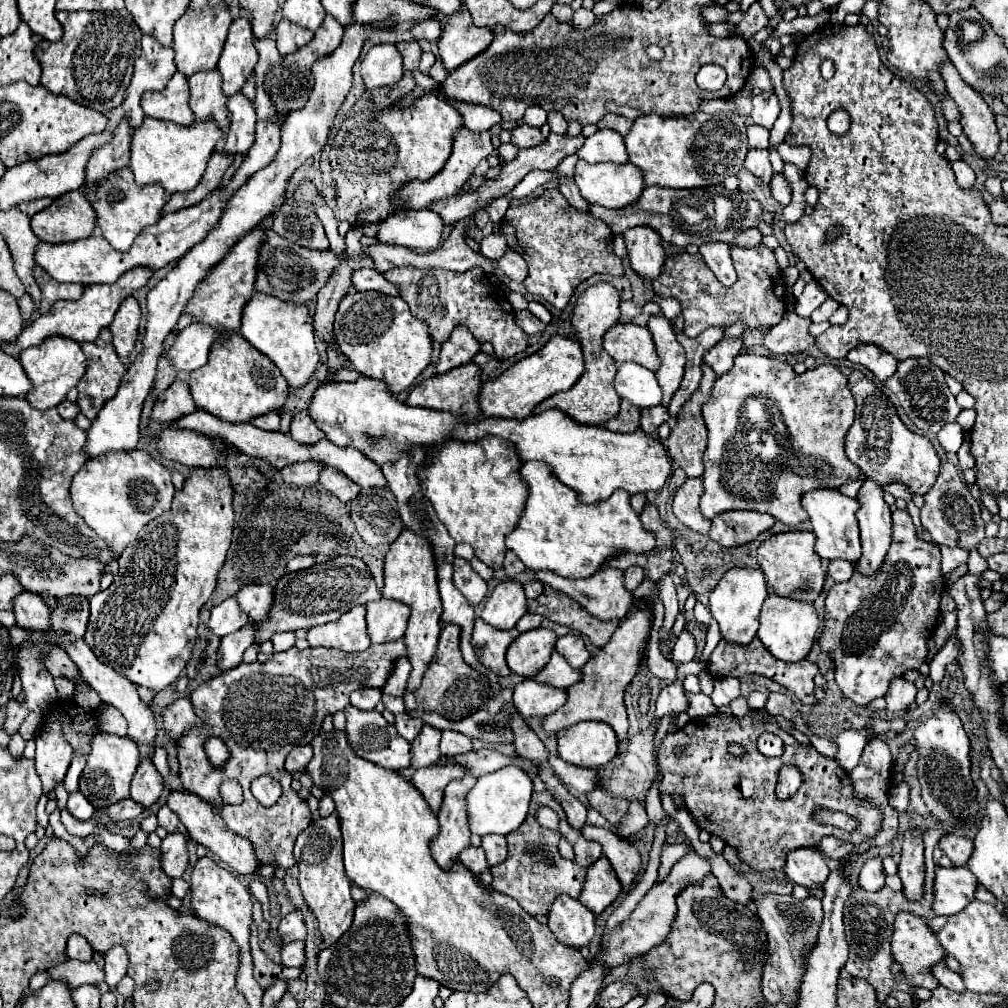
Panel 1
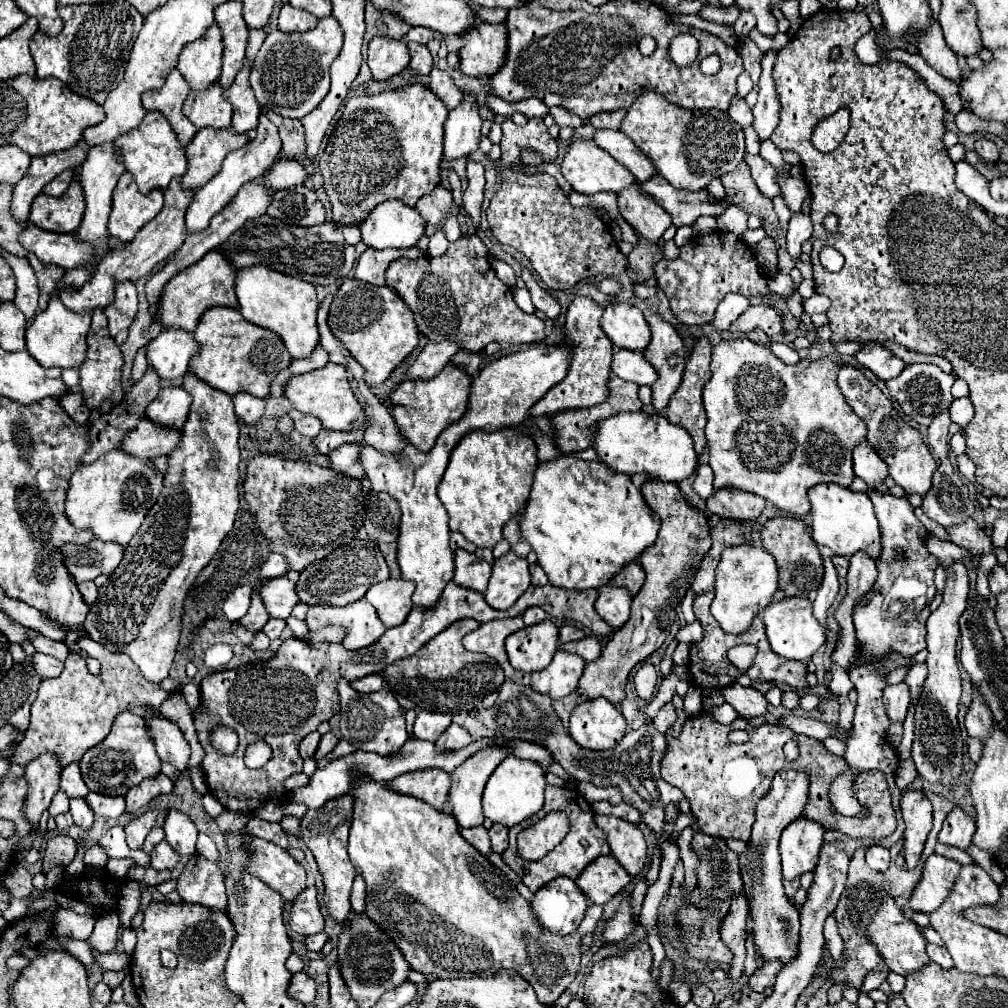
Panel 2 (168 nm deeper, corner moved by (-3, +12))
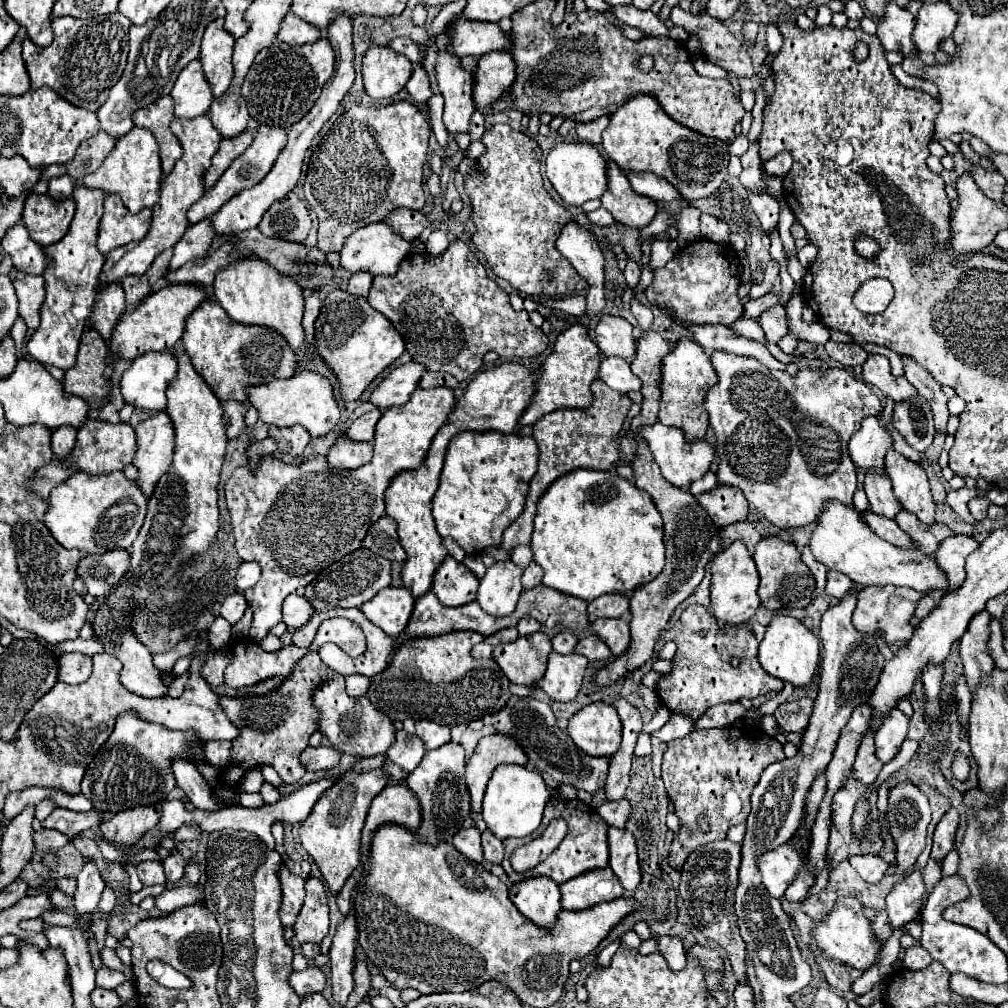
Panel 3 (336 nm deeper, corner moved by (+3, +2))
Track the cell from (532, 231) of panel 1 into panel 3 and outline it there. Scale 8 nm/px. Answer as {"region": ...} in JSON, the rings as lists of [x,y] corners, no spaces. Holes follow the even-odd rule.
{"region":[[[494,125],[492,129],[488,129],[482,137],[482,143],[488,149],[478,159],[482,175],[464,179],[464,189],[472,201],[472,221],[476,223],[476,233],[472,235],[476,249],[484,253],[486,261],[498,277],[510,281],[510,285],[522,293],[554,297],[558,293],[574,295],[584,291],[588,287],[586,279],[580,277],[576,269],[570,265],[570,261],[556,249],[556,239],[564,225],[572,221],[572,215],[560,203],[556,203],[544,189],[540,173],[542,149],[538,147],[538,143],[530,135],[514,131],[508,125]]]}

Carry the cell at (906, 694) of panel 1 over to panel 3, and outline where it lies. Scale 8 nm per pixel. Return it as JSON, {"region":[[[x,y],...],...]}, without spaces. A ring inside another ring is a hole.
{"region":[[[890,709],[882,729],[876,733],[876,757],[882,763],[888,763],[896,753],[902,741],[906,739],[908,733],[908,717],[900,709]]]}

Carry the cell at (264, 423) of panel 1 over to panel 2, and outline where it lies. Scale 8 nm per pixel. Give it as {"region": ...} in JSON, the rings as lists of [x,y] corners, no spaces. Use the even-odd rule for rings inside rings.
{"region":[[[236,393],[234,395],[234,405],[236,405],[236,415],[246,423],[254,425],[262,415],[264,415],[264,399],[252,397],[248,393]]]}

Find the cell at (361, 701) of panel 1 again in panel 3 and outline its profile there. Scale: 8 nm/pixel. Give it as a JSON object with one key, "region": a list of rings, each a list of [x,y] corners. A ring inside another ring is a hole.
{"region":[[[350,675],[350,677],[346,677],[346,693],[350,697],[366,695],[368,687],[370,687],[370,679],[364,677],[364,675]]]}

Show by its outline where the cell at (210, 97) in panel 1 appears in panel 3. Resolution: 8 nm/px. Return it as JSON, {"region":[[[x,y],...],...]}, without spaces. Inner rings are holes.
{"region":[[[200,115],[196,119],[180,119],[180,117],[174,117],[170,129],[180,139],[180,145],[184,149],[184,155],[176,161],[174,169],[162,181],[162,187],[160,187],[160,203],[154,207],[152,227],[150,227],[148,235],[144,239],[136,241],[136,243],[122,245],[122,247],[118,247],[118,249],[114,249],[114,251],[110,251],[106,255],[106,265],[104,265],[102,273],[100,273],[100,289],[104,289],[108,283],[116,283],[116,281],[120,281],[124,277],[130,277],[130,275],[144,275],[150,269],[150,265],[156,259],[156,255],[160,255],[162,251],[174,247],[182,239],[184,231],[188,229],[186,211],[204,193],[204,187],[202,187],[202,171],[206,167],[210,167],[210,159],[218,151],[218,145],[222,141],[222,135],[218,135],[218,129],[212,125],[212,121],[210,121],[208,115]]]}

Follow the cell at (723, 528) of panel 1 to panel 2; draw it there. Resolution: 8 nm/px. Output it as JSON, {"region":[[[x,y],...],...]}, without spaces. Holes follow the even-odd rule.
{"region":[[[720,489],[714,491],[706,501],[706,509],[722,519],[754,519],[764,511],[764,499],[742,489]]]}

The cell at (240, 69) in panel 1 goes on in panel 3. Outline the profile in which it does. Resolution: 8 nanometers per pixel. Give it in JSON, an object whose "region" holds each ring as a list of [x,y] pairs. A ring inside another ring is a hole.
{"region":[[[214,19],[212,23],[208,23],[202,39],[200,59],[206,79],[212,85],[214,97],[224,95],[234,79],[232,47],[234,47],[234,37],[224,29],[224,19]]]}

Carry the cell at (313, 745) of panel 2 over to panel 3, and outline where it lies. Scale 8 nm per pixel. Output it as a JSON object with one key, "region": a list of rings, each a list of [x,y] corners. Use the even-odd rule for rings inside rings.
{"region":[[[306,747],[300,755],[300,763],[304,765],[306,771],[326,771],[338,765],[338,751],[332,747]]]}

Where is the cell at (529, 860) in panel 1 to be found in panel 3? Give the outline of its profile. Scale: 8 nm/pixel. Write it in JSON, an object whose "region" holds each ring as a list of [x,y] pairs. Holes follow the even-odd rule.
{"region":[[[552,797],[548,803],[546,803],[546,811],[544,811],[544,819],[542,819],[542,825],[540,827],[546,827],[550,823],[550,819],[554,817],[562,817],[566,823],[568,823],[568,835],[564,837],[564,841],[558,845],[558,849],[548,855],[542,863],[538,863],[532,871],[528,873],[516,873],[512,871],[510,867],[510,853],[524,845],[528,839],[506,839],[504,841],[504,847],[506,847],[506,855],[504,855],[504,861],[502,861],[502,867],[506,871],[506,875],[510,877],[512,883],[520,883],[524,879],[534,879],[534,877],[550,877],[552,881],[556,881],[558,885],[574,879],[576,875],[582,875],[584,871],[590,871],[590,869],[600,869],[600,867],[606,867],[608,865],[608,843],[606,843],[606,829],[608,829],[608,823],[604,819],[598,817],[596,811],[592,811],[590,805],[582,803],[580,799],[558,799],[558,797]]]}

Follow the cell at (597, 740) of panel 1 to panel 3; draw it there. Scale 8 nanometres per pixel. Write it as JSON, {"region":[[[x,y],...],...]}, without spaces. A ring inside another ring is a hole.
{"region":[[[598,701],[570,717],[568,735],[586,755],[610,757],[620,747],[622,723],[614,705]]]}

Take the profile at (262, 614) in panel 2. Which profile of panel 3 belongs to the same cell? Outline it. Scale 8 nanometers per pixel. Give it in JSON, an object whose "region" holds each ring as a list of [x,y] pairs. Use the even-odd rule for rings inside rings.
{"region":[[[418,387],[418,389],[412,393],[412,397],[410,397],[410,401],[408,401],[406,405],[384,409],[384,413],[382,413],[382,417],[380,417],[380,421],[378,421],[378,425],[376,425],[376,441],[374,441],[374,455],[372,455],[372,461],[370,461],[368,465],[360,467],[360,469],[354,469],[354,471],[334,471],[334,469],[328,467],[326,457],[320,457],[320,455],[318,455],[318,457],[308,459],[308,461],[302,463],[302,465],[288,465],[288,463],[284,463],[284,461],[280,461],[280,459],[276,459],[276,457],[264,457],[264,459],[258,463],[258,467],[256,467],[254,471],[250,469],[250,465],[244,465],[244,467],[238,467],[238,469],[232,473],[232,477],[230,477],[228,483],[224,485],[224,491],[226,491],[226,505],[228,505],[228,509],[230,509],[230,517],[232,517],[232,531],[234,531],[234,539],[236,539],[236,551],[238,551],[238,555],[240,555],[244,561],[258,561],[258,563],[262,565],[262,579],[260,579],[252,589],[244,591],[244,597],[246,597],[250,609],[252,609],[252,615],[254,615],[252,627],[250,627],[250,639],[252,639],[252,641],[256,641],[256,643],[262,641],[262,639],[268,635],[268,631],[270,631],[276,623],[282,621],[280,609],[282,609],[282,601],[286,599],[286,595],[290,595],[290,593],[294,593],[294,591],[298,591],[298,589],[304,589],[324,567],[336,563],[338,559],[342,559],[344,555],[356,551],[356,549],[362,545],[362,539],[364,539],[364,535],[366,535],[370,523],[378,521],[378,519],[384,515],[384,489],[386,489],[386,485],[390,483],[390,479],[394,477],[394,473],[398,473],[398,471],[402,471],[402,469],[416,469],[416,467],[422,465],[422,461],[424,461],[424,457],[426,457],[426,453],[428,453],[428,449],[430,449],[430,443],[432,443],[434,435],[436,435],[438,429],[446,423],[446,419],[448,419],[448,415],[452,413],[454,405],[456,405],[456,399],[454,399],[454,393],[452,393],[450,387],[436,387],[436,389],[420,389],[420,387]]]}

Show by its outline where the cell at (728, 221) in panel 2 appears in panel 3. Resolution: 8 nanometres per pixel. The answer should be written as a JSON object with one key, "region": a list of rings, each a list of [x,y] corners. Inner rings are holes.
{"region":[[[702,213],[700,217],[700,229],[702,229],[702,237],[710,239],[718,245],[728,245],[730,243],[730,229],[726,223],[722,223],[720,219],[714,219],[708,213]]]}

